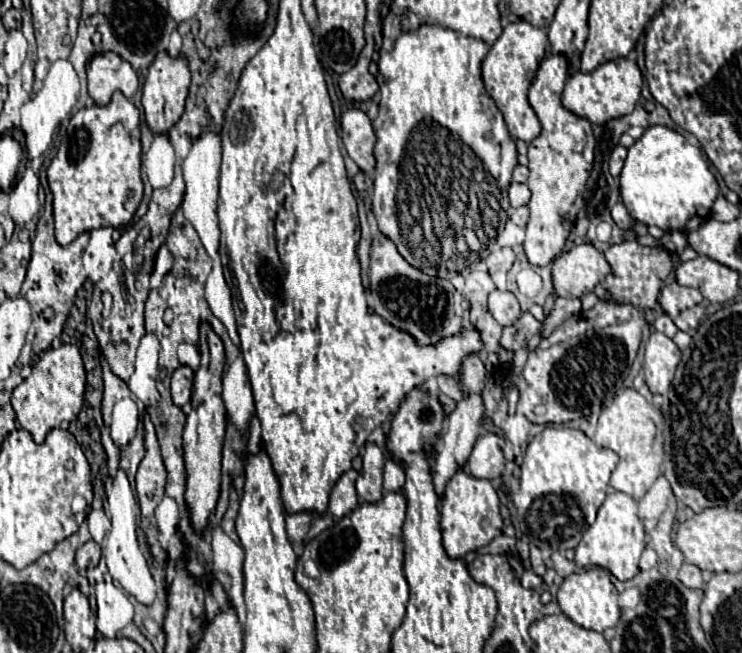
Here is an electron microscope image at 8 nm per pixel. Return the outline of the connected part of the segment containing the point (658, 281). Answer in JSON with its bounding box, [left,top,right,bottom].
[595,242,673,308]

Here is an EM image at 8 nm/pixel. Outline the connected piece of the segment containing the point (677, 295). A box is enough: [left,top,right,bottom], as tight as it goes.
[659,282,703,319]

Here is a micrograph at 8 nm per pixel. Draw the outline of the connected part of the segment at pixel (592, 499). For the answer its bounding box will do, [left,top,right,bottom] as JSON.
[513,428,619,524]

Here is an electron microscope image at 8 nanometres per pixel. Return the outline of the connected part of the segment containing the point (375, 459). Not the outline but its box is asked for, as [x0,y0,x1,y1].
[357,444,385,502]

